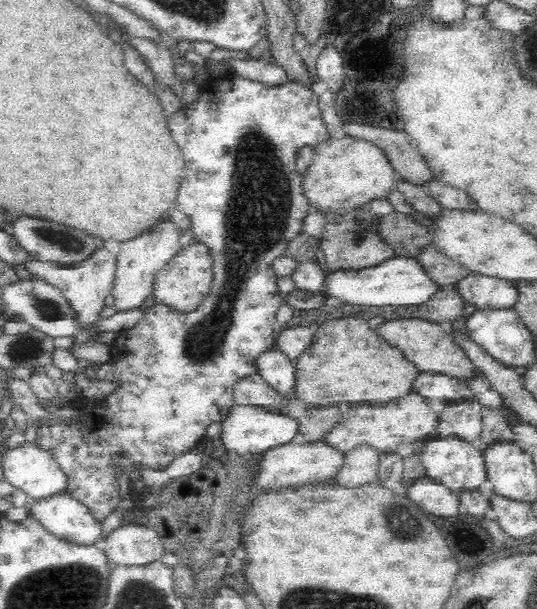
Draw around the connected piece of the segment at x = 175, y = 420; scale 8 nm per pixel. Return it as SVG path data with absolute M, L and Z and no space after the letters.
M235 76L233 80L227 80L225 78L216 79L215 91L204 93L199 97L199 103L195 106L184 107L169 117L168 126L170 132L177 145L180 146L181 152L183 153L183 160L185 161L185 168L180 182L181 186L179 186L179 192L177 192L176 204L181 208L185 216L190 218L192 224L190 230L193 233L193 240L204 242L209 247L214 274L210 291L200 302L200 305L196 308L196 312L189 311L186 313L177 311L169 306L169 304L155 302L153 306L146 310L146 316L134 328L116 335L116 339L112 344L113 356L111 361L107 364L101 364L101 366L91 366L84 369L83 372L89 380L111 380L120 384L120 388L114 394L101 401L78 399L76 403L71 403L79 413L82 414L82 410L87 408L87 412L93 414L95 424L93 424L93 428L87 426L91 430L89 435L86 437L83 435L83 432L85 432L85 423L83 421L79 424L71 425L58 421L49 424L49 426L39 428L36 434L36 445L41 447L41 450L50 452L51 457L58 463L64 474L67 475L69 479L67 492L71 493L77 500L85 503L85 506L89 507L93 516L99 519L99 521L102 522L108 515L113 513L116 506L122 500L119 494L119 482L115 477L117 476L116 473L120 471L126 474L127 472L135 472L136 470L133 468L135 463L146 468L149 467L152 470L163 470L175 458L181 457L185 452L195 448L195 444L205 436L205 431L213 422L221 423L227 418L229 410L235 405L233 398L234 388L245 376L258 372L257 358L261 354L275 349L275 337L279 332L275 314L277 308L283 303L283 300L279 292L279 287L277 286L278 276L276 270L273 270L272 263L275 263L280 256L285 255L285 252L287 252L285 248L299 236L299 233L303 233L303 220L309 214L310 207L309 199L305 197L303 190L302 176L296 169L297 152L304 149L305 146L315 149L319 144L330 139L325 122L321 118L321 111L319 111L317 105L318 96L311 89L299 86L299 83L289 84L289 81L287 81L287 84L283 83L281 86L264 85L260 82L243 80Z

